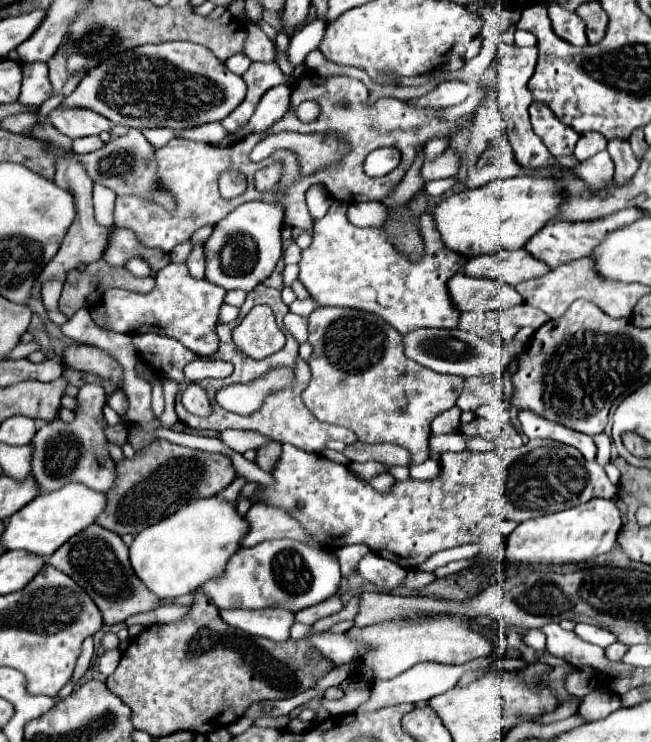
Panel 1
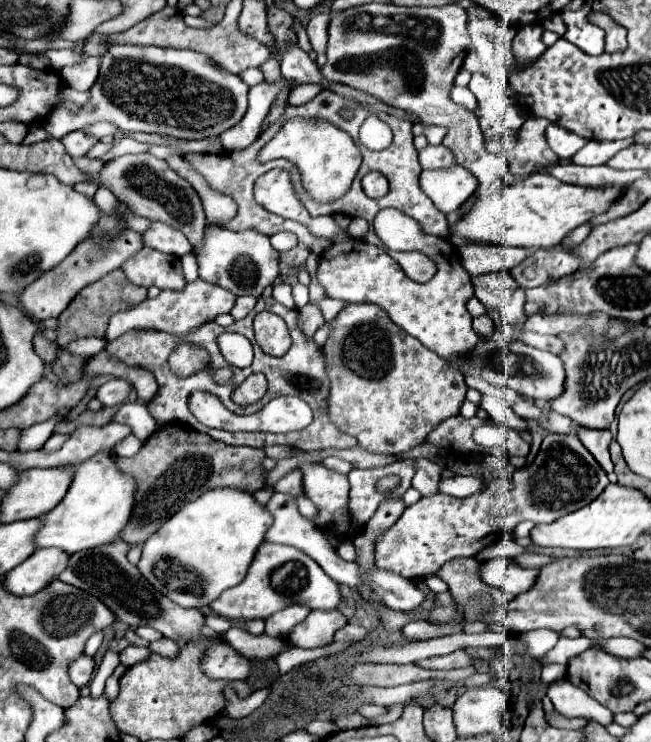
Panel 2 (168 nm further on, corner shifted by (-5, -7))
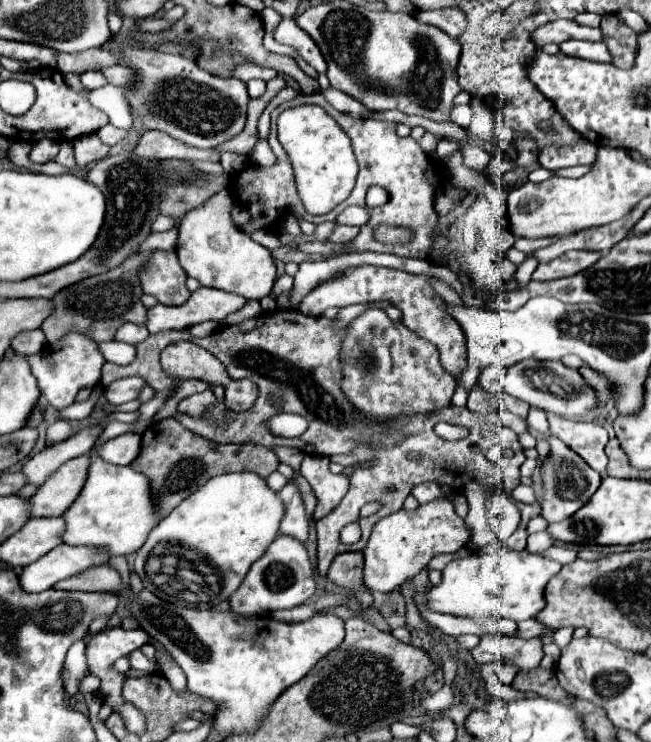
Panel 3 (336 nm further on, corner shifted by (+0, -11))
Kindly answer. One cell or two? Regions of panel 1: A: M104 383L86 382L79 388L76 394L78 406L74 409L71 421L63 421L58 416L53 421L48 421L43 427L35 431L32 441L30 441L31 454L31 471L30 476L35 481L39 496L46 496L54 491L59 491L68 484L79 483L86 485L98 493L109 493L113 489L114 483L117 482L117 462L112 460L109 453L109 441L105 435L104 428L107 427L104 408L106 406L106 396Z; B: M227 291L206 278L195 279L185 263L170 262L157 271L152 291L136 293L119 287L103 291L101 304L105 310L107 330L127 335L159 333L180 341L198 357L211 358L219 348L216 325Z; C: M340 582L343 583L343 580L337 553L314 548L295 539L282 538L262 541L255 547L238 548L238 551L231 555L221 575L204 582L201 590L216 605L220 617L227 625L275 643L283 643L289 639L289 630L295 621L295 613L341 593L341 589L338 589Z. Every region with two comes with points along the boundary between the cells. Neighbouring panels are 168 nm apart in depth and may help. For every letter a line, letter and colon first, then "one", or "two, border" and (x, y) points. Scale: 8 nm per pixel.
A: one
B: one
C: two, border (219, 610), (222, 608), (261, 609), (278, 607), (285, 608), (294, 614)

